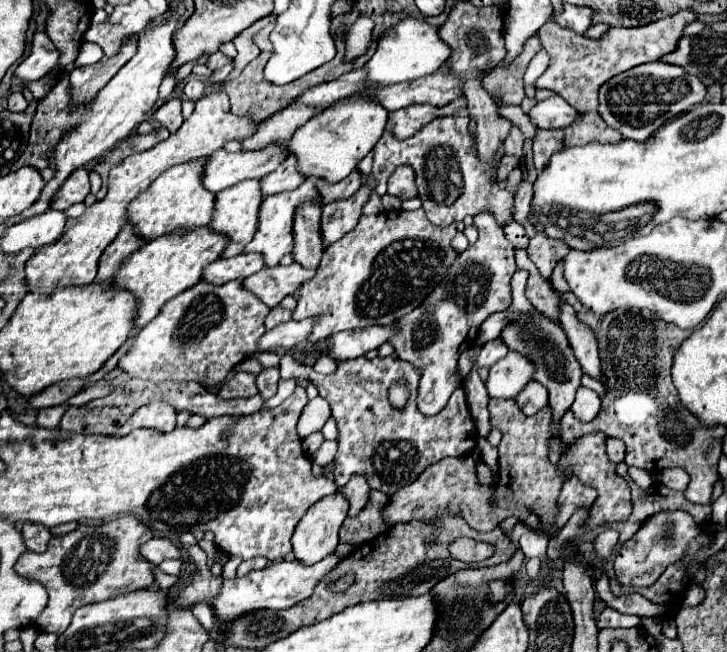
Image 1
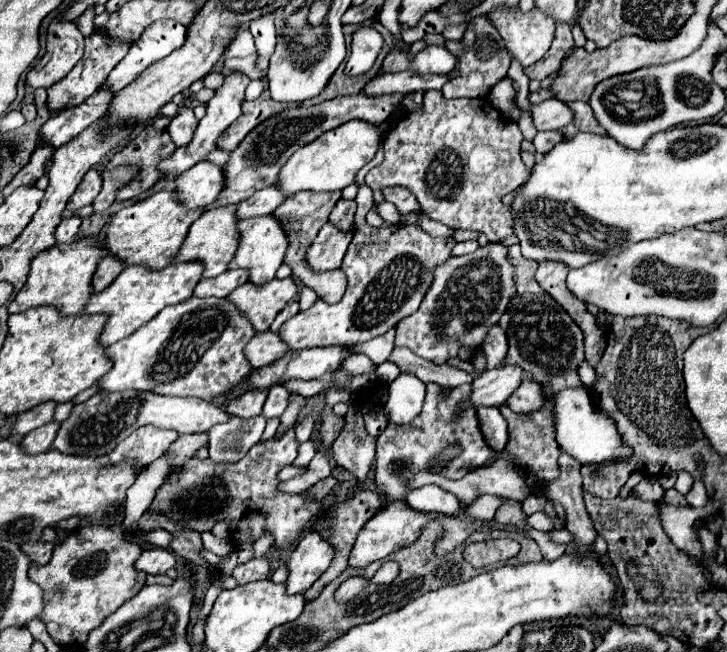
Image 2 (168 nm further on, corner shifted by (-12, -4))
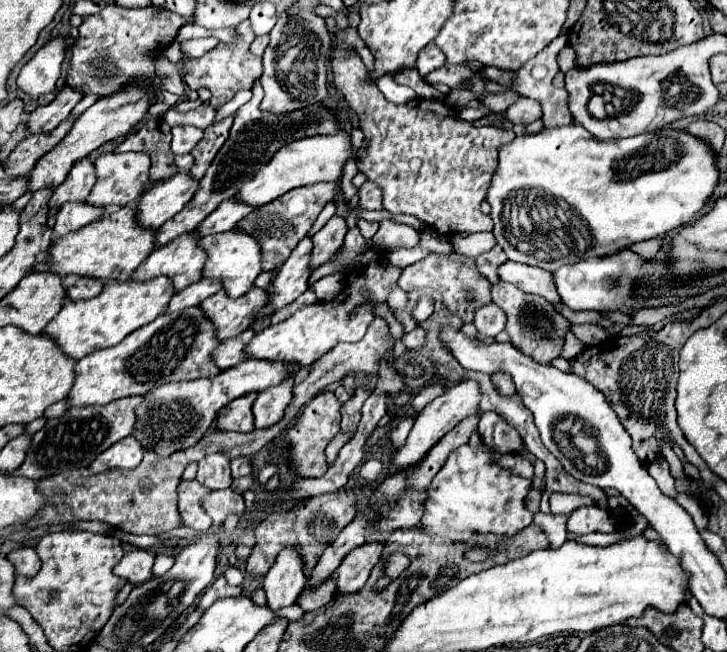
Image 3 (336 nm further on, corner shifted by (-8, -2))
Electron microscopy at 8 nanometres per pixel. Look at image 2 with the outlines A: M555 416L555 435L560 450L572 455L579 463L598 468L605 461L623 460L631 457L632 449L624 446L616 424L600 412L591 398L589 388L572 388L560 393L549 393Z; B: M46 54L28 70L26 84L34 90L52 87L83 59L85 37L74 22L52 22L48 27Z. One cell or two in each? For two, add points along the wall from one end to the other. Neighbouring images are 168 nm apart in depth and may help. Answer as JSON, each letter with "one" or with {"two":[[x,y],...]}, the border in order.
{"A":"one","B":"one"}

